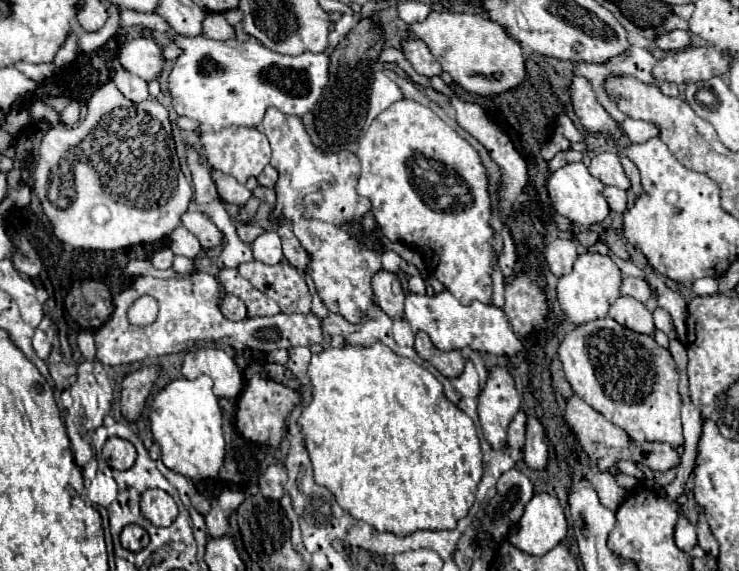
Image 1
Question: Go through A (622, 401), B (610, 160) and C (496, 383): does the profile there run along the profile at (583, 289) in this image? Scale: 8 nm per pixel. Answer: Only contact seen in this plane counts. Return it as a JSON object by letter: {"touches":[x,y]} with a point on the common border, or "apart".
{"A":{"touches":[592,320]},"B":"apart","C":"apart"}

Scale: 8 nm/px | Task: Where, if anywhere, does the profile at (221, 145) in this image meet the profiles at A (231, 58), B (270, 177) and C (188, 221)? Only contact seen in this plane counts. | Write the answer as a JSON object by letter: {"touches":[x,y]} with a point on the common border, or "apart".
{"A":{"touches":[231,126]},"B":{"touches":[263,169]},"C":"apart"}

